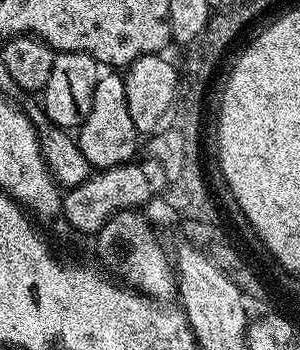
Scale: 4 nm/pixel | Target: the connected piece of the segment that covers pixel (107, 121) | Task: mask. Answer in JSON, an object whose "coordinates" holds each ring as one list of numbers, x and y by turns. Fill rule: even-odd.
{"coordinates":[[110,70,107,73,107,76,106,73,99,75,96,94,92,94,92,110,88,110,88,118,84,118,81,128,76,132,78,148,94,170,131,163,137,157,134,155,138,152,140,140,136,122,132,122,132,114,128,114,124,79,117,71]]}

